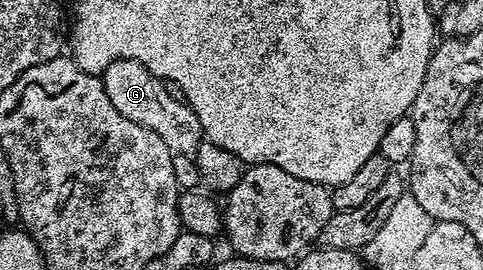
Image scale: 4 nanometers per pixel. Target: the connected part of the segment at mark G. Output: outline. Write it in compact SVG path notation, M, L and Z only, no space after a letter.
M112 60L108 68L102 69L101 79L105 94L109 94L109 102L113 102L117 114L121 114L121 118L129 118L129 122L137 122L137 126L145 126L145 130L153 130L153 134L157 134L157 138L161 138L161 142L165 142L174 155L192 155L204 143L205 133L198 114L192 110L190 103L171 98L168 85L160 77L154 76L150 68L141 66L135 60Z

